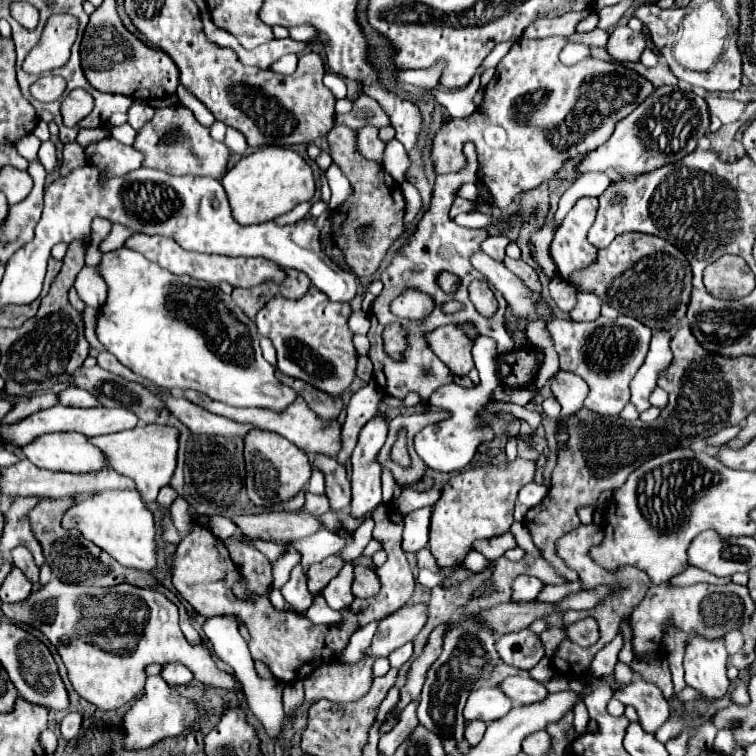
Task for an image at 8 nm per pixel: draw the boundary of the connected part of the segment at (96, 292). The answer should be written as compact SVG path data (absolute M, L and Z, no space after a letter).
M83 268L75 280L75 290L79 294L79 298L91 306L91 308L99 308L105 302L107 296L107 286L101 280L97 268Z

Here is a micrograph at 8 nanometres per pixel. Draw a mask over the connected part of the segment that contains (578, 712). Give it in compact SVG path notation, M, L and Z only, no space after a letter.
M575 706L575 708L573 708L573 714L575 714L575 720L573 720L575 734L581 736L583 732L587 732L587 722L589 722L587 708L585 708L585 706Z

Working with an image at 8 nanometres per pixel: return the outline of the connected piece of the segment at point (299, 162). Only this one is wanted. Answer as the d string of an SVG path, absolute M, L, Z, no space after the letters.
M263 148L241 158L223 178L231 214L239 224L261 224L293 210L299 202L311 200L315 194L315 178L311 166L289 148Z

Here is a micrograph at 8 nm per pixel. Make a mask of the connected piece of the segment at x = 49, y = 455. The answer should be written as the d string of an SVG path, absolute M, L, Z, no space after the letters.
M53 432L43 434L41 438L35 438L29 442L29 446L21 446L23 456L33 462L35 466L41 466L45 470L53 472L93 472L105 468L105 458L101 450L87 442L87 438L79 432Z

